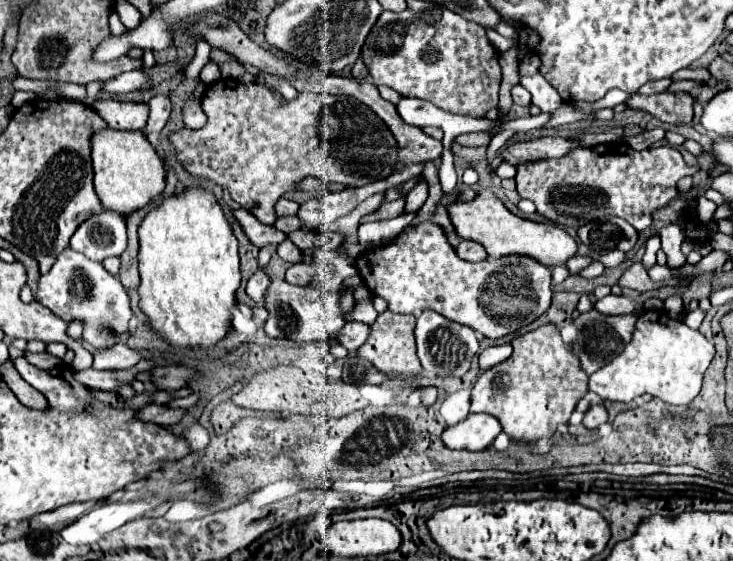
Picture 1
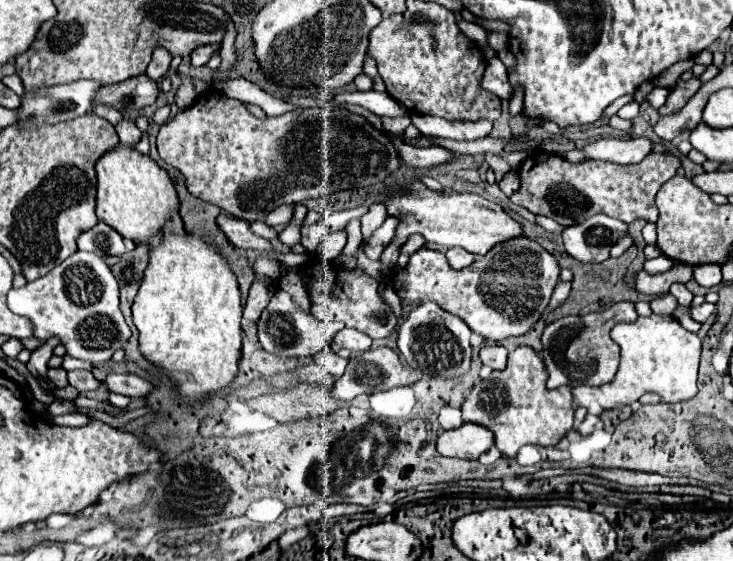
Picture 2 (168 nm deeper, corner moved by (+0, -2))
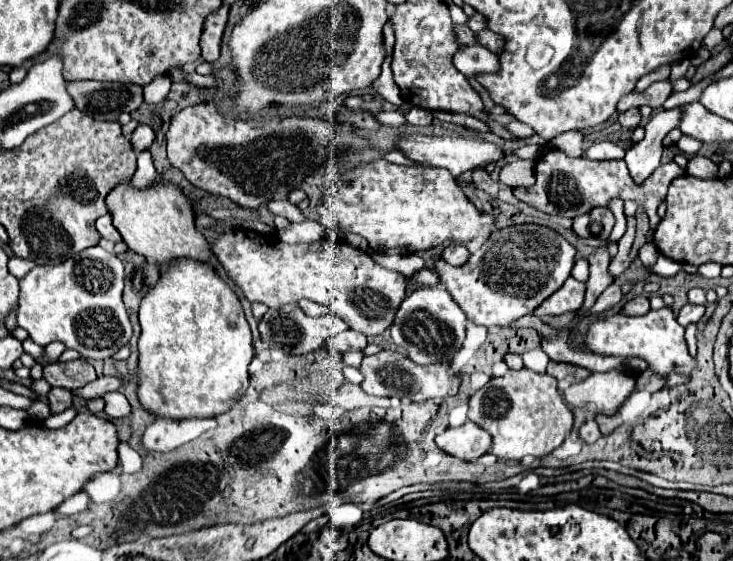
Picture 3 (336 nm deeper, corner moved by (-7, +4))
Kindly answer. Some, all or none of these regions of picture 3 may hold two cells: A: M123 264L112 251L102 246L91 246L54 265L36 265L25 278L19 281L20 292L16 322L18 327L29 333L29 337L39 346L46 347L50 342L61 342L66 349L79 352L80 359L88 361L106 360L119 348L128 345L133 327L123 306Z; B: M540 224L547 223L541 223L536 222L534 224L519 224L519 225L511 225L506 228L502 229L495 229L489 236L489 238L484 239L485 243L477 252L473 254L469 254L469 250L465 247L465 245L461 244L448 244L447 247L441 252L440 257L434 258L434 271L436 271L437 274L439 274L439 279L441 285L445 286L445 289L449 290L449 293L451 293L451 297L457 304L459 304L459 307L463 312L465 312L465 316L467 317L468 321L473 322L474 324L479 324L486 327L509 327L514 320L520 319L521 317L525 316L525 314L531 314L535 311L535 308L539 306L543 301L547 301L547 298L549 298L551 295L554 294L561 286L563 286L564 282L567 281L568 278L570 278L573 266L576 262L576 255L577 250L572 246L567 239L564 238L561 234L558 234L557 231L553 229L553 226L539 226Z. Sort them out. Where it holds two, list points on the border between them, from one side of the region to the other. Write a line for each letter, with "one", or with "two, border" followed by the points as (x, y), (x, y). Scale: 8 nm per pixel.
A: one
B: two, border (470, 254), (466, 261), (458, 266), (451, 265), (440, 257)

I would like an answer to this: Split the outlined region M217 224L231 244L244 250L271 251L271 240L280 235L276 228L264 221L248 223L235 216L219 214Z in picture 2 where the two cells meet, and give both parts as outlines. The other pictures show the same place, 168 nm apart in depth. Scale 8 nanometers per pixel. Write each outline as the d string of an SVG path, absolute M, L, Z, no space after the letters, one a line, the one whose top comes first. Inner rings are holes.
M219 214L217 224L228 237L228 241L237 248L256 251L271 251L272 249L271 241L252 232L250 223L241 218Z
M251 222L250 228L252 232L255 234L259 234L262 236L262 238L266 238L266 240L274 240L274 238L277 238L278 235L280 235L280 232L276 230L276 228L273 228L272 226L266 224L263 222Z

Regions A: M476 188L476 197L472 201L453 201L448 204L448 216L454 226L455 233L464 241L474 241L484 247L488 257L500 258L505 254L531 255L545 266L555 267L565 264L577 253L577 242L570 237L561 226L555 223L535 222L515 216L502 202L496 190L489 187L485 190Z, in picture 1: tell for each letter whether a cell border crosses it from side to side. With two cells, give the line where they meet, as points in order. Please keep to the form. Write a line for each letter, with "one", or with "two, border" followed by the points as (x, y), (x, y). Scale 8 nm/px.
A: one

